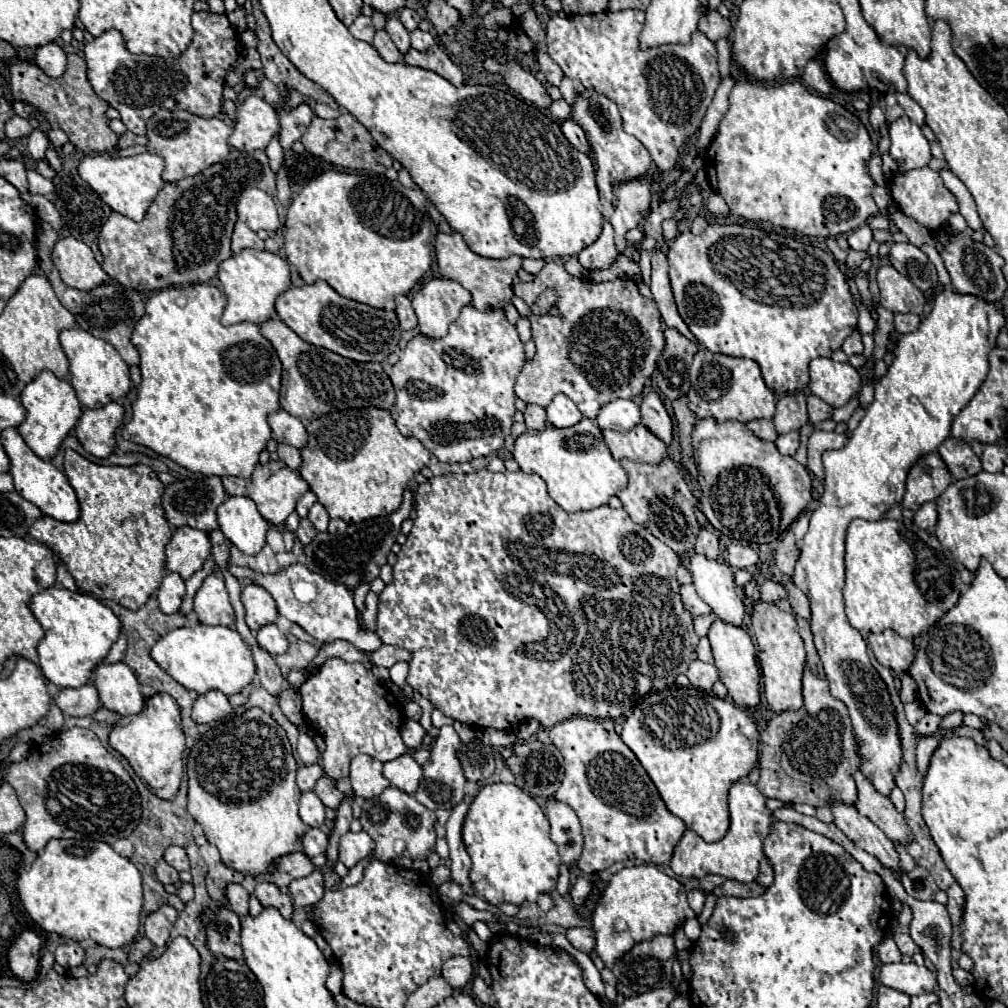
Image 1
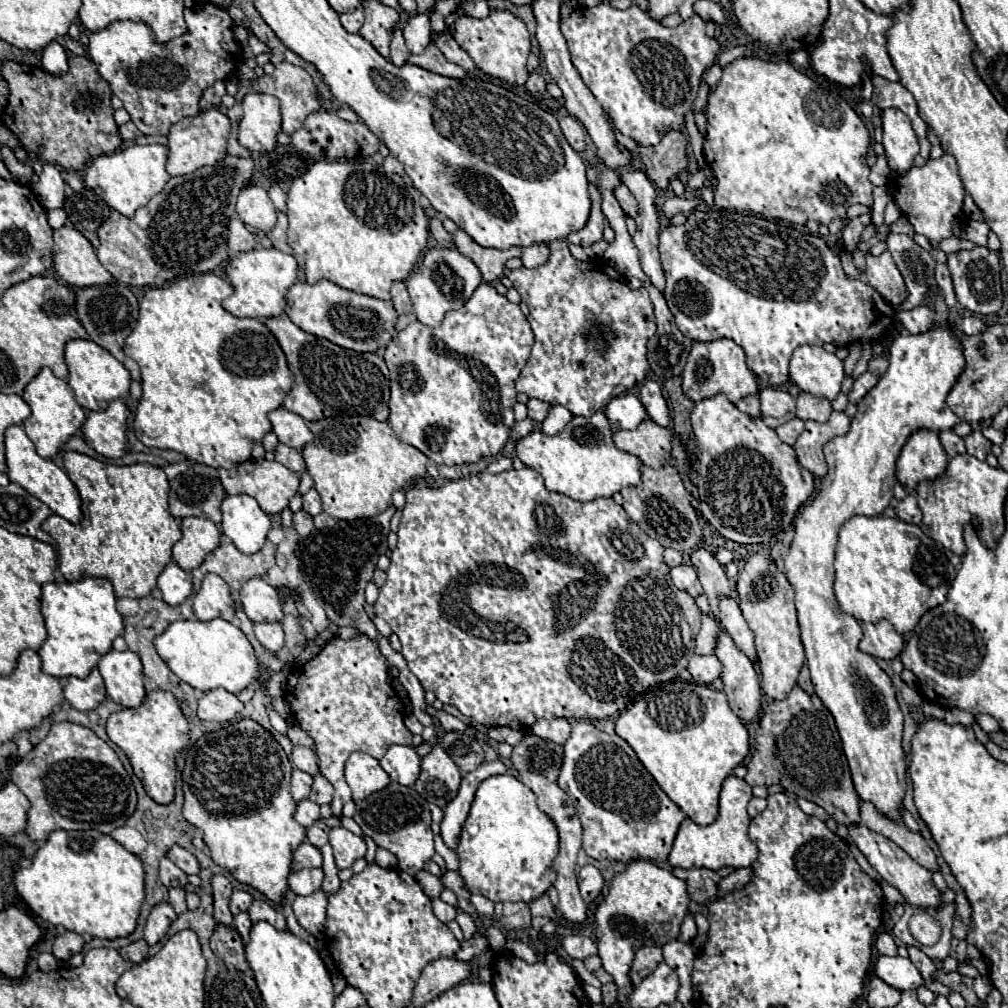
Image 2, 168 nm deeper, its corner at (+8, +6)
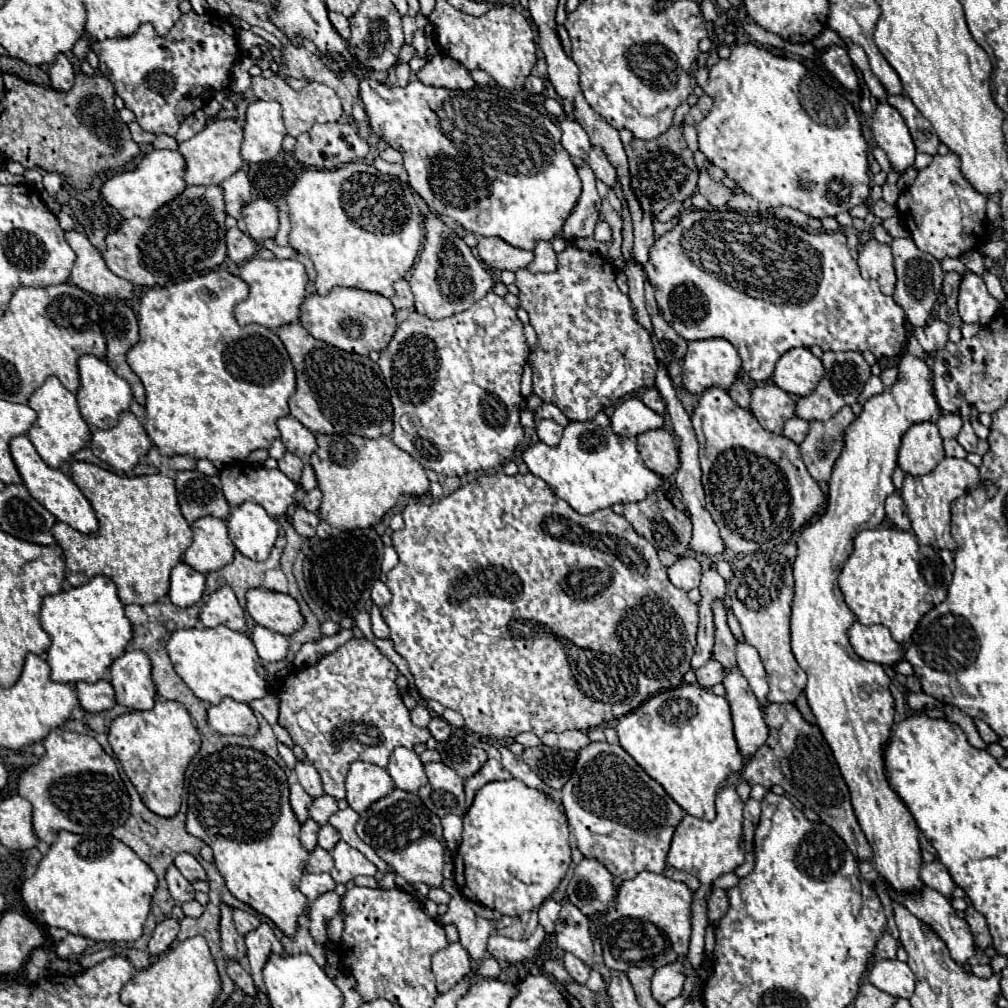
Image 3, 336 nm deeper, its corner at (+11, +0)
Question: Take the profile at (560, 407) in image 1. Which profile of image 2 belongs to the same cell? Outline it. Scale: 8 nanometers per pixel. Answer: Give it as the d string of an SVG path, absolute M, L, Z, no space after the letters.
M554 405L548 413L548 417L542 421L542 431L546 435L556 435L566 427L566 423L570 419L572 419L572 413L568 409L564 409L562 405Z

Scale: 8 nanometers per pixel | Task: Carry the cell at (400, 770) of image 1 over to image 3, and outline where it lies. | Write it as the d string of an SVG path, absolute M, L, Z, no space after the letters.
M397 747L387 765L387 773L393 779L395 787L403 791L417 791L427 783L427 775L423 771L423 763L413 749Z

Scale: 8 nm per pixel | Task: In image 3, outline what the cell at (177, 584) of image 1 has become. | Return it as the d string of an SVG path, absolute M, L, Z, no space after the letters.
M179 563L171 571L171 585L169 585L169 601L177 607L189 607L195 605L205 589L205 575L197 573L185 563Z

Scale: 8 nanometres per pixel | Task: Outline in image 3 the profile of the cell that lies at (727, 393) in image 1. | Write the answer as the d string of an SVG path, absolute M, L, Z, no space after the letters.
M725 339L691 341L683 361L683 387L701 395L709 387L729 391L741 373L741 357Z

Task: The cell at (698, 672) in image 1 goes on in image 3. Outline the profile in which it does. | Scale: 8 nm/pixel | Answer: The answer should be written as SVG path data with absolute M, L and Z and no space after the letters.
M711 659L711 661L707 661L703 667L695 669L695 675L697 675L697 681L699 681L701 687L711 689L713 685L717 685L717 683L723 681L723 671L725 671L725 669L721 667L721 663L717 663L715 659Z

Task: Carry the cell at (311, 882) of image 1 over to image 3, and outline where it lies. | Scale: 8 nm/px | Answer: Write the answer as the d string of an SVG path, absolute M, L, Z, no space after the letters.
M305 873L301 877L301 883L299 883L299 891L309 899L309 903L315 901L325 891L331 891L331 889L335 889L335 881L331 879L329 873L319 873L319 875Z

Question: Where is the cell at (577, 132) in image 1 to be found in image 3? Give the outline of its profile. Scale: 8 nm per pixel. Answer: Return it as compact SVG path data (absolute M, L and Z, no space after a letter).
M563 119L561 121L561 131L563 131L561 145L569 151L569 155L587 159L587 153L591 151L591 143L589 143L589 137L587 137L585 129L573 119Z

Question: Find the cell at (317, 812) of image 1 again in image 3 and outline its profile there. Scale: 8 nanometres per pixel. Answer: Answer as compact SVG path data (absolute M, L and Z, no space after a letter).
M309 817L303 825L301 825L301 843L305 845L307 851L313 851L317 845L317 833L319 833L319 825Z

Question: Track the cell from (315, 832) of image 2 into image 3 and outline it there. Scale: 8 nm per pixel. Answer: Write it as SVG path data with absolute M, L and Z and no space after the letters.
M323 825L321 831L319 831L319 837L317 837L317 845L323 847L323 849L327 849L327 851L331 851L339 839L341 837L339 837L339 831L335 827Z

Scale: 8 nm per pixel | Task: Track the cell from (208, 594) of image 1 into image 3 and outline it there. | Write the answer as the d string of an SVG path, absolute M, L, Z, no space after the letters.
M219 587L207 599L199 611L199 619L205 627L225 625L233 631L245 631L245 613L237 603L231 587Z

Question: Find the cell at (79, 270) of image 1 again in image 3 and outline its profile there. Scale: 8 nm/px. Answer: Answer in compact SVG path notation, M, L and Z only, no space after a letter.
M65 231L65 241L77 255L69 277L77 287L103 299L131 299L133 285L127 279L113 275L105 267L101 253L85 235L77 231Z

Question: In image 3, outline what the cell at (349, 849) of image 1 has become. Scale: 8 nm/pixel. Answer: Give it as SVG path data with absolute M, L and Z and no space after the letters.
M339 841L331 851L331 855L335 859L335 867L331 871L331 877L335 883L347 883L357 875L377 873L377 867L361 851L349 847L345 841Z

